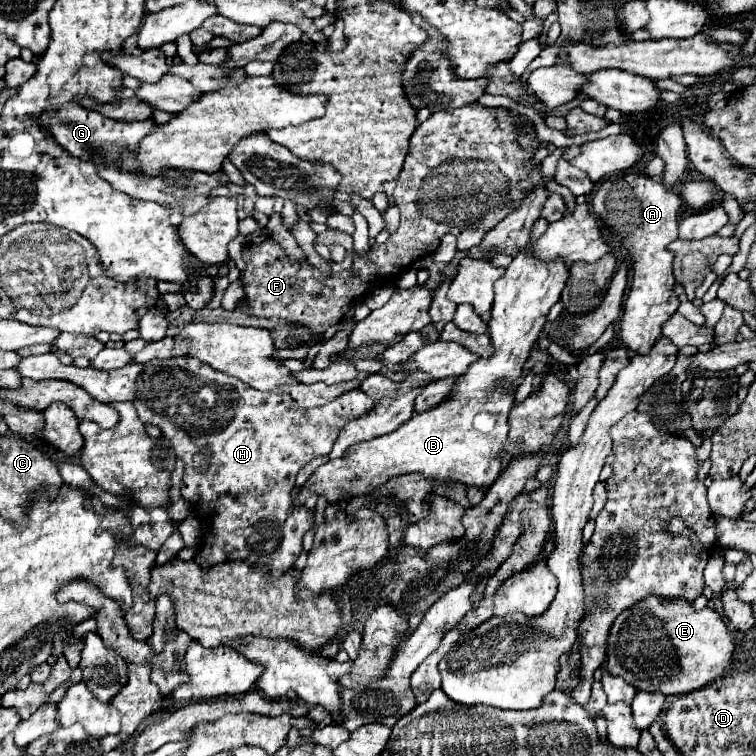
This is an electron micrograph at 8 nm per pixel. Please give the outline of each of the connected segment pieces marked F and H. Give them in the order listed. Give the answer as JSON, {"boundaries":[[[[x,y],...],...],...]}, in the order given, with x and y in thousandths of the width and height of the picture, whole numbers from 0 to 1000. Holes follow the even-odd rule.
{"boundaries":[[[[635,136],[574,149],[566,160],[556,163],[548,181],[544,181],[540,213],[534,216],[526,233],[524,250],[521,250],[521,261],[526,266],[532,295],[526,300],[526,306],[521,311],[516,311],[513,321],[492,327],[484,337],[474,337],[468,333],[464,311],[447,304],[423,308],[423,313],[418,319],[431,321],[431,324],[450,321],[467,335],[466,356],[452,358],[452,361],[439,361],[439,366],[431,366],[423,356],[413,353],[407,345],[397,348],[386,340],[378,340],[376,329],[360,316],[354,316],[347,324],[325,324],[320,332],[325,358],[317,364],[317,369],[325,382],[328,406],[323,406],[320,411],[328,417],[339,417],[339,419],[381,422],[386,427],[405,430],[415,443],[426,443],[434,433],[444,430],[452,422],[455,403],[466,401],[471,393],[487,390],[492,385],[495,374],[511,374],[516,366],[532,361],[556,337],[558,337],[558,343],[571,337],[579,329],[582,316],[590,308],[608,311],[614,303],[624,303],[627,298],[630,298],[630,303],[638,303],[643,308],[648,303],[653,303],[706,250],[706,242],[701,239],[701,226],[704,224],[714,226],[714,216],[704,216],[701,213],[704,202],[696,202],[685,189],[685,179],[688,179],[685,165],[688,165],[688,155],[683,147],[667,144],[667,142],[643,142]]],[[[71,467],[61,470],[42,470],[32,472],[24,483],[24,493],[29,499],[40,501],[85,501],[106,509],[114,515],[124,528],[135,533],[153,533],[153,530],[172,530],[185,557],[206,562],[214,575],[225,583],[233,602],[243,610],[243,631],[241,631],[241,657],[254,665],[259,673],[278,676],[275,679],[275,705],[270,705],[270,726],[283,729],[328,729],[328,745],[352,745],[357,747],[357,761],[370,763],[378,758],[399,731],[399,708],[413,697],[415,679],[384,679],[381,673],[386,668],[386,647],[392,626],[410,612],[421,602],[434,602],[439,597],[439,589],[450,573],[450,567],[463,557],[481,546],[487,546],[497,530],[492,530],[484,520],[476,515],[452,520],[439,533],[429,538],[413,538],[413,541],[397,541],[392,533],[376,520],[373,515],[365,517],[339,517],[328,515],[328,509],[312,504],[312,499],[304,499],[299,493],[286,493],[286,488],[270,483],[267,478],[259,478],[257,472],[233,472],[233,475],[204,475],[196,480],[175,480],[161,488],[124,488],[114,485],[106,488],[101,483],[82,483],[79,475]],[[275,591],[278,612],[270,626],[259,620],[254,604]]]]}

